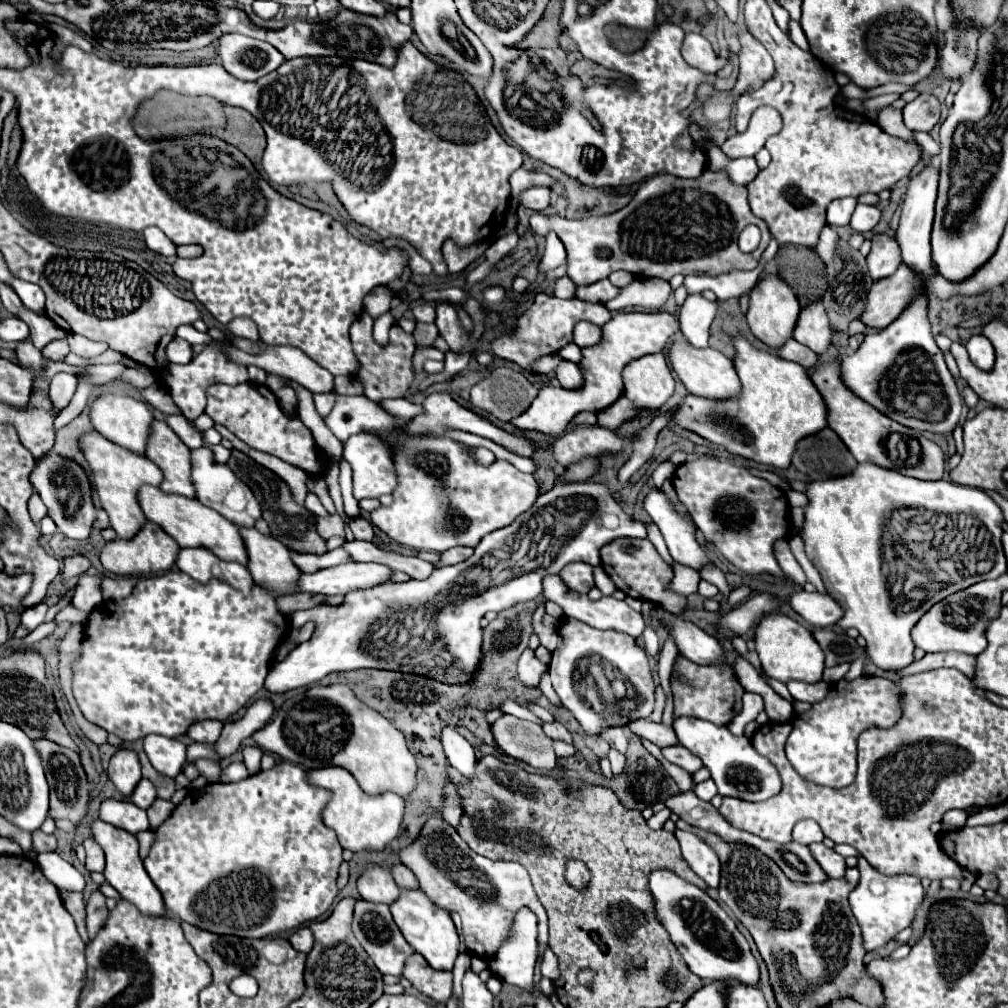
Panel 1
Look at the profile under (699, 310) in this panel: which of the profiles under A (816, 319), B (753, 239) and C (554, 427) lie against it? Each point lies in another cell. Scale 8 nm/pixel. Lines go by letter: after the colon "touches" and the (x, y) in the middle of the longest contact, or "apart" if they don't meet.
A: apart
B: apart
C: touches (679, 324)

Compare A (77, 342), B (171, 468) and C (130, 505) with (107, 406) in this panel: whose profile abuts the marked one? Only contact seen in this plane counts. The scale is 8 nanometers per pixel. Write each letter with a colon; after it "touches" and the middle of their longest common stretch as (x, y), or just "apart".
A: apart
B: touches (149, 436)
C: touches (118, 444)

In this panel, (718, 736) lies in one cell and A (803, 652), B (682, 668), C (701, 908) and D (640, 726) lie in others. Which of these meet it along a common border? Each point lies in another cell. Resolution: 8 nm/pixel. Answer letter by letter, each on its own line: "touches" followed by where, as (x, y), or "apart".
A: apart
B: touches (701, 719)
C: apart
D: touches (675, 734)

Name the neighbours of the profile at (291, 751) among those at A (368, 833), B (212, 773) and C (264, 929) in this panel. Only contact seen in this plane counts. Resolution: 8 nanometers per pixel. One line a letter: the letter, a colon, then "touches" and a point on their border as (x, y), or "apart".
A: touches (357, 781)
B: apart
C: touches (294, 763)

